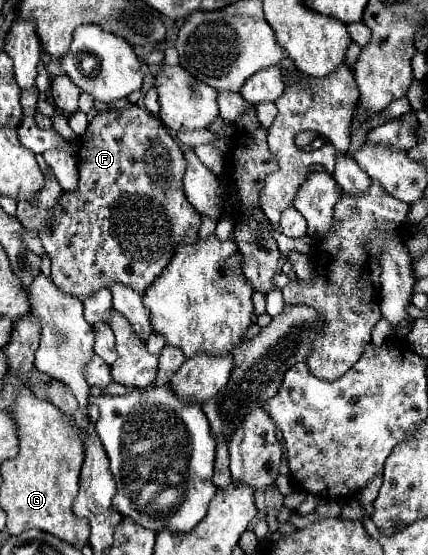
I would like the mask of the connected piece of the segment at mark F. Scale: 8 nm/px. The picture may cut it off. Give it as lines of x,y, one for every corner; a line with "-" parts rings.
131,105
127,109
109,109
109,111
101,111
95,115
95,119
89,123
83,139
79,141
79,157
77,157
77,169
79,169
79,187
71,193
65,193
59,197
59,203
55,205
55,211
51,211
51,227
47,227
47,231
43,231
43,235
39,235
49,259
51,259
51,279
55,281
57,287
61,287
67,293
73,293
79,299
89,297
93,291
101,289
101,287
111,287
113,283
123,283
127,287
133,287
135,291
143,293
157,277
159,273
165,269
165,265
169,263
169,259
175,253
175,247
179,243
195,243
199,227
201,227
201,215
187,203
187,197
183,195
183,173
185,173
185,157
179,149
179,145
173,141
173,137
169,135
169,131
161,125
161,121
151,115
147,109
141,109
139,105

